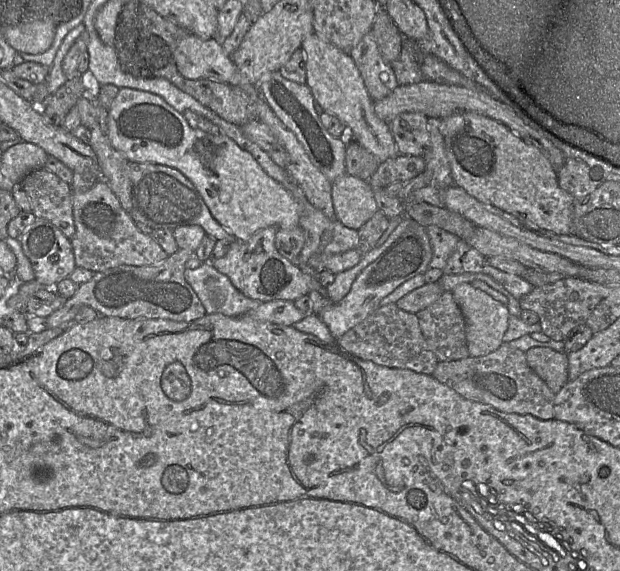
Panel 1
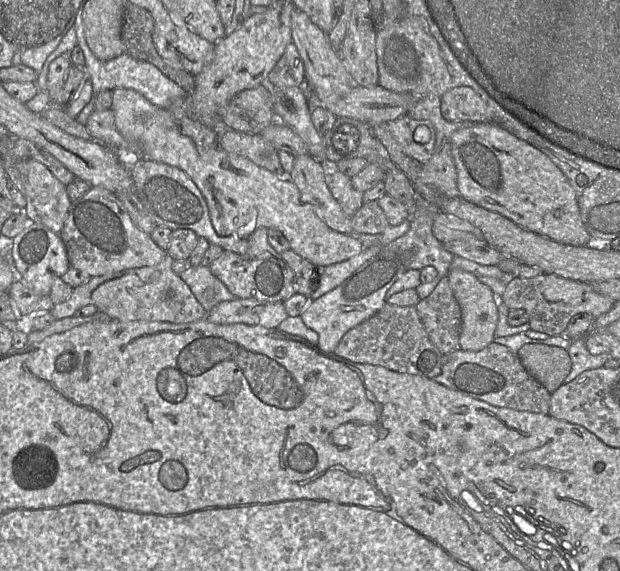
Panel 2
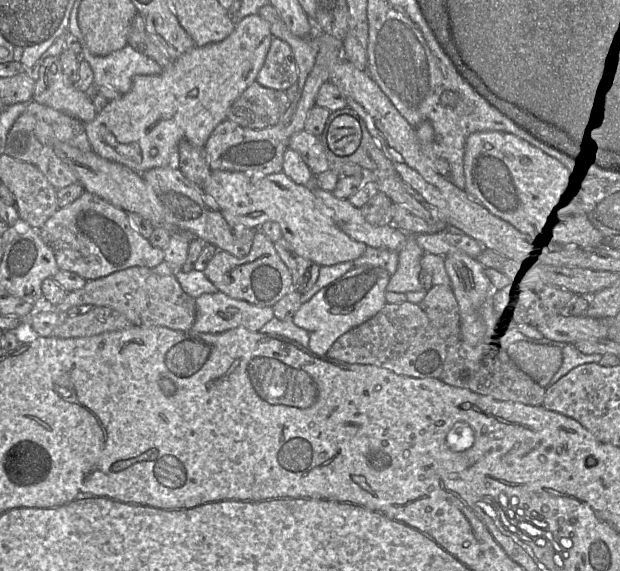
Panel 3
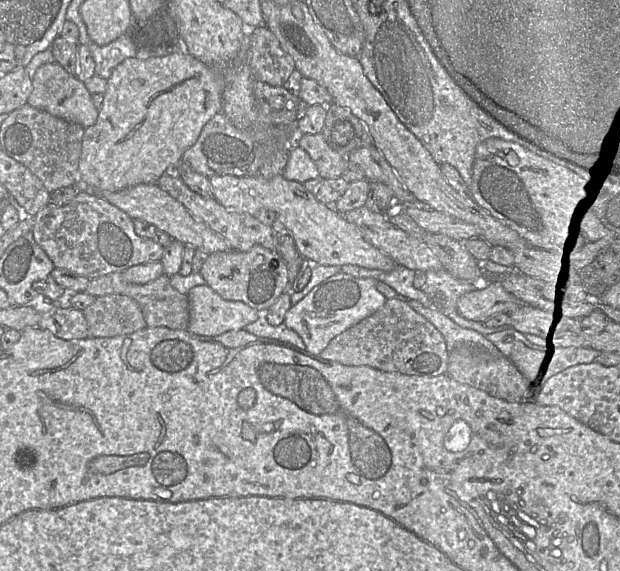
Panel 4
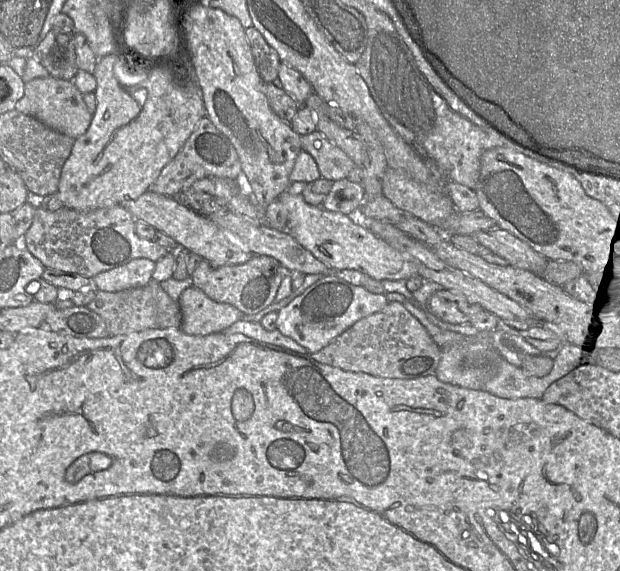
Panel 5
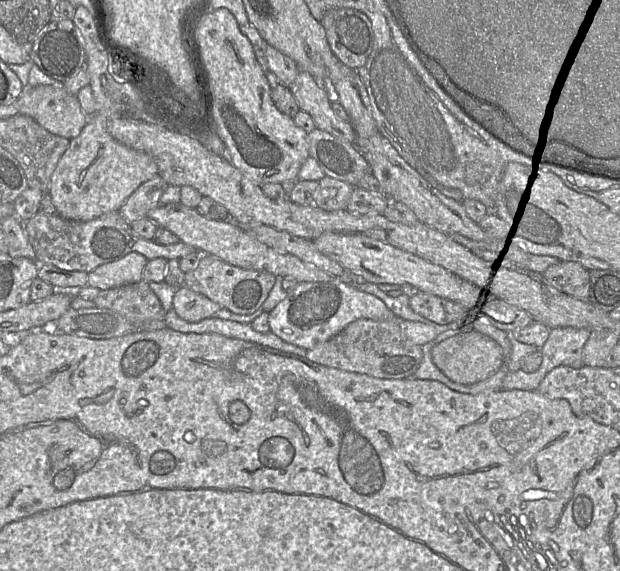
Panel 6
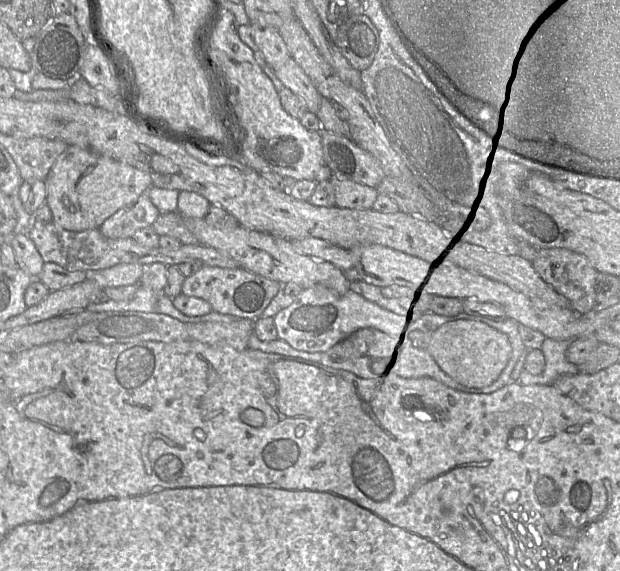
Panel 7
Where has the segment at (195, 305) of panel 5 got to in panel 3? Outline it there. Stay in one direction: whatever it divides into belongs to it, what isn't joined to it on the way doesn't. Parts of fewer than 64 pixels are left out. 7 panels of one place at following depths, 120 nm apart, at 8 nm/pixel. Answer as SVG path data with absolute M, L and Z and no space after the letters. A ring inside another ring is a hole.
M221 291L202 294L195 301L196 317L190 329L193 332L221 333L238 326L258 332L274 317L270 306L253 305Z

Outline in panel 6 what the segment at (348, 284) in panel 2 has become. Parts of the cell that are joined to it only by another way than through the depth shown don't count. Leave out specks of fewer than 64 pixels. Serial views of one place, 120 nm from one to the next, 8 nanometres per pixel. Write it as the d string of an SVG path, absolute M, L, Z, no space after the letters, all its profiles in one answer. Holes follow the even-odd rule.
M333 278L330 281L297 283L294 290L269 312L268 320L272 333L287 343L309 350L329 340L355 320L392 318L398 317L381 299Z

